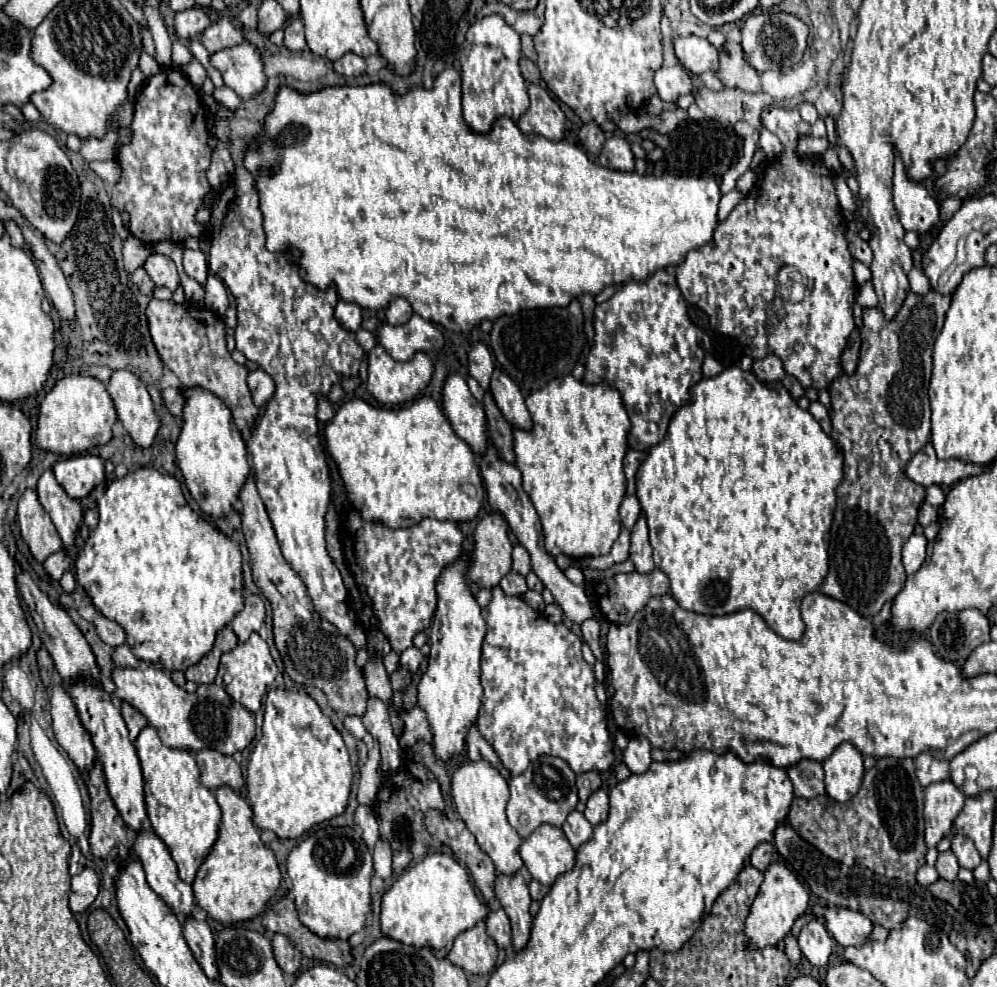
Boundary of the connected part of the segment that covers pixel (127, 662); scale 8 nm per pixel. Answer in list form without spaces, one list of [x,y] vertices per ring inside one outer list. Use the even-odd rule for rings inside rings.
[[[122,644],[118,648],[114,648],[114,660],[118,666],[126,666],[126,668],[134,668],[140,666],[140,660],[130,652],[128,644]]]

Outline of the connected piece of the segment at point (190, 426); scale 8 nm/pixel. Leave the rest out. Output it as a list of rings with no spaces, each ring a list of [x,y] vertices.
[[[182,386],[180,392],[186,402],[182,408],[184,424],[176,440],[176,458],[186,478],[186,486],[206,514],[228,516],[234,510],[240,488],[252,474],[246,444],[234,426],[232,412],[214,392],[208,392],[200,386]]]

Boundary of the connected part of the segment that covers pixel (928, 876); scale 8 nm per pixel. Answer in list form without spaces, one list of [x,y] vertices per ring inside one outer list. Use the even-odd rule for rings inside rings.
[[[924,864],[924,866],[918,870],[918,884],[922,884],[922,886],[930,886],[930,884],[936,882],[938,878],[940,878],[940,876],[938,876],[938,872],[936,872],[934,866]]]

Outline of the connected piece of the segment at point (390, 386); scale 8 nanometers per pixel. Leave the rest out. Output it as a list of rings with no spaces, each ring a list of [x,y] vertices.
[[[376,344],[370,354],[368,354],[368,392],[382,404],[402,404],[408,400],[414,400],[428,384],[434,372],[434,366],[430,362],[430,358],[424,352],[418,352],[412,360],[406,362],[398,362],[394,358],[388,356],[388,352]]]

